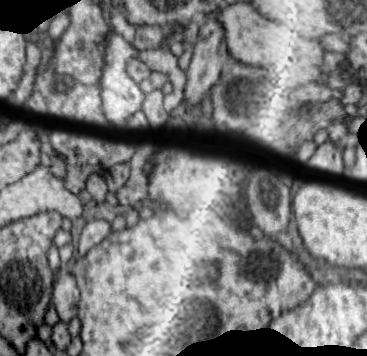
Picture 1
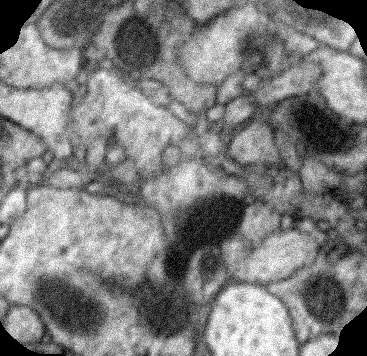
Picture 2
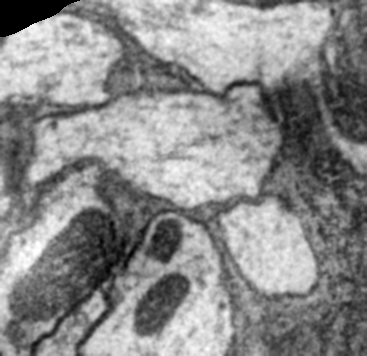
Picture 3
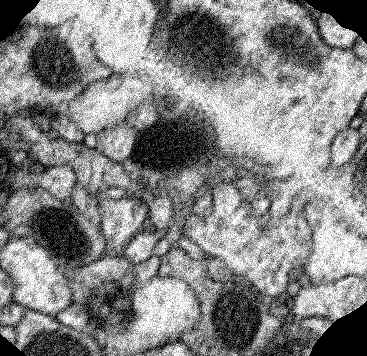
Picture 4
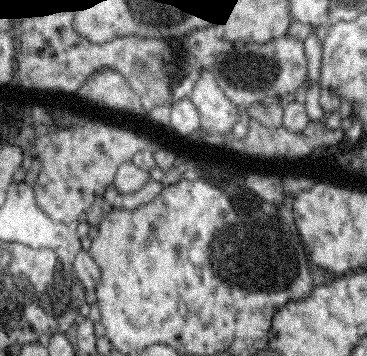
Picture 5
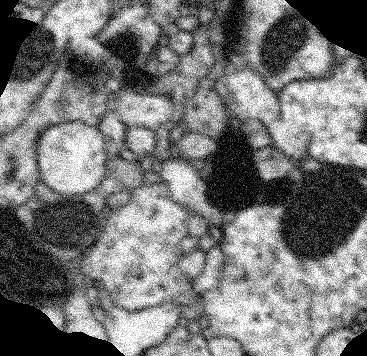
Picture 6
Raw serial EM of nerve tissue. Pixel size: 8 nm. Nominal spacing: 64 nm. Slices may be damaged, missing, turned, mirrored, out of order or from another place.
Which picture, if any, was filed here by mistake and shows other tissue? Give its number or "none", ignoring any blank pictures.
3

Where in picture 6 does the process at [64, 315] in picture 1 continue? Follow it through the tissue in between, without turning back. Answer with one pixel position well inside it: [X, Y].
[223, 347]

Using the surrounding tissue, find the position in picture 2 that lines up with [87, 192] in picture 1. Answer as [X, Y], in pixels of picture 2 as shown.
[84, 143]

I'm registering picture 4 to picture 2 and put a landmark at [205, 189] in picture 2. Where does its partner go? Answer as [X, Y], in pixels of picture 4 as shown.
[170, 173]

